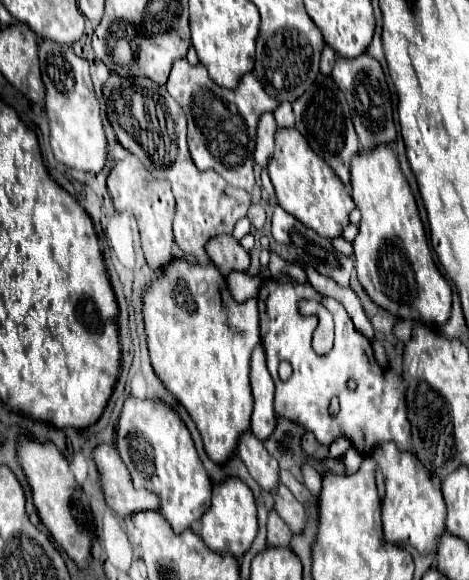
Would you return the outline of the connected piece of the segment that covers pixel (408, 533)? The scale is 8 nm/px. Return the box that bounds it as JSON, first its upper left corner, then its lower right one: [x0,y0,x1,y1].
[371,443,445,553]

